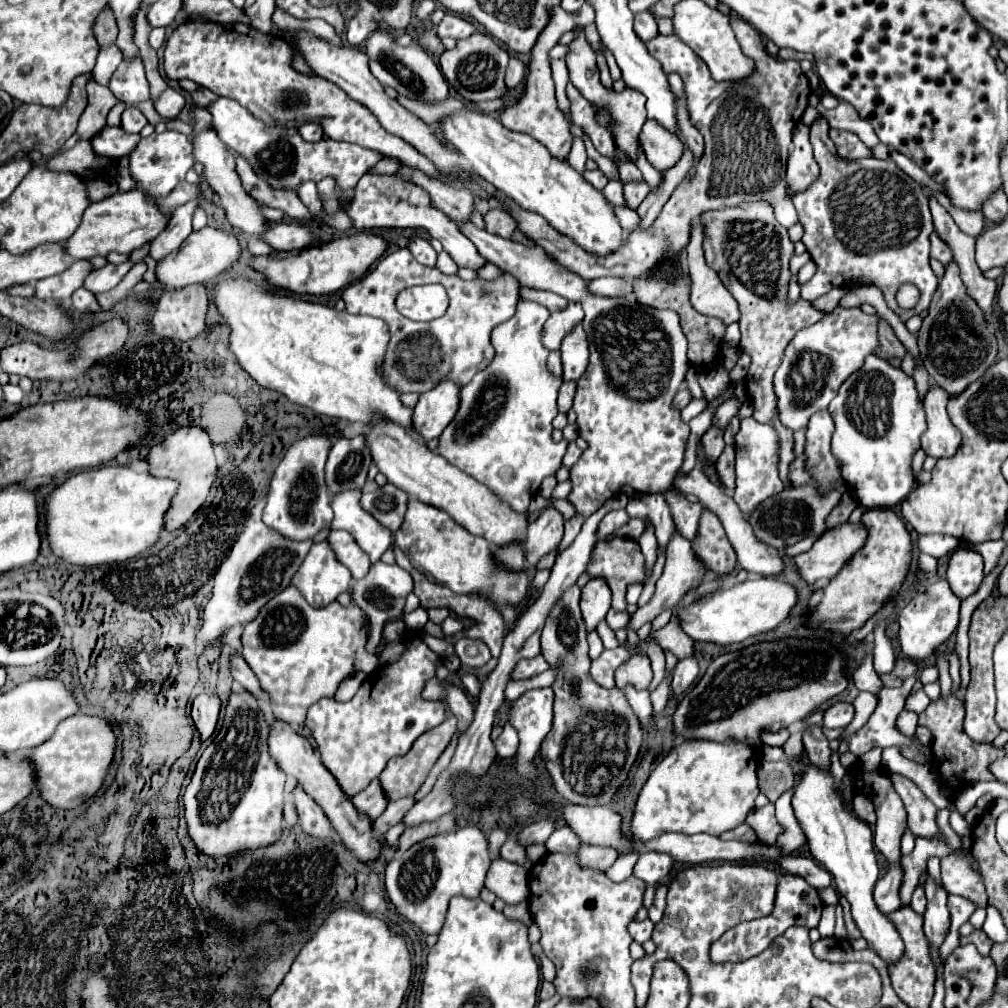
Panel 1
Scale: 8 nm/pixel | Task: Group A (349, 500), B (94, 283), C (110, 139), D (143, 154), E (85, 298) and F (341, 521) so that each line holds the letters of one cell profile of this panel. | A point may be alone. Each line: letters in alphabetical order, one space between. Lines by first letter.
A F
B
C
D
E

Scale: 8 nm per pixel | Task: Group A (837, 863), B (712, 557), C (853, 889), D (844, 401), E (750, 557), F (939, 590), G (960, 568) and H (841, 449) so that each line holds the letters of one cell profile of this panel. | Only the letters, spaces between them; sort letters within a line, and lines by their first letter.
A C
B
D H
E
F
G

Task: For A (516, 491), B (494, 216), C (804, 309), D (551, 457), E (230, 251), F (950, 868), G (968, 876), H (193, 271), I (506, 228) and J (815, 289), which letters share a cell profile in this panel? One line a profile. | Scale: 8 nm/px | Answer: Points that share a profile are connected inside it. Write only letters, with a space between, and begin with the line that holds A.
A D
B I
C
E H
F G
J

